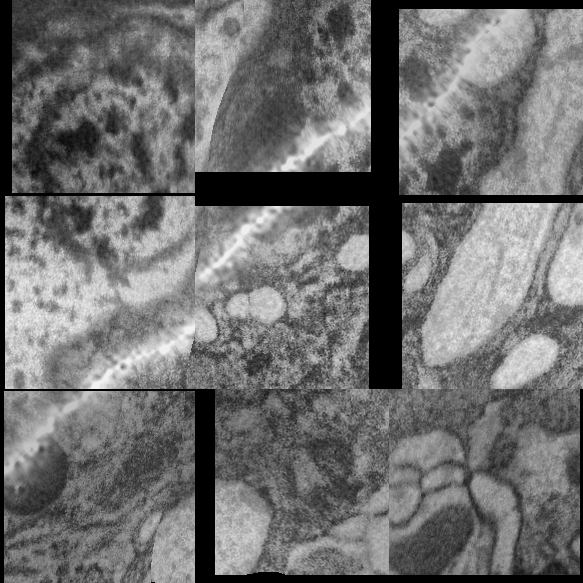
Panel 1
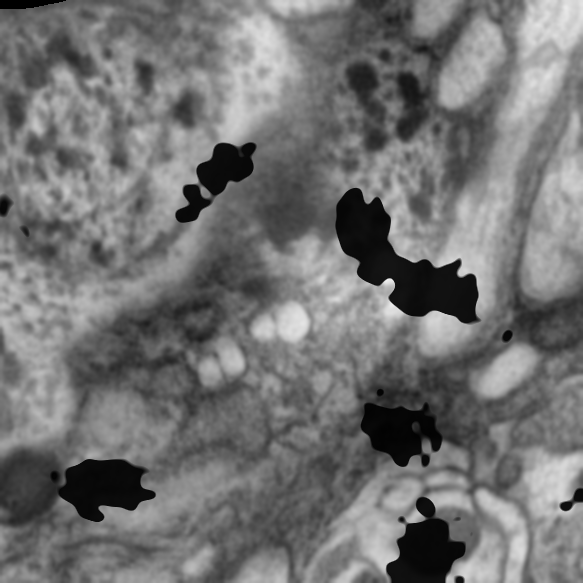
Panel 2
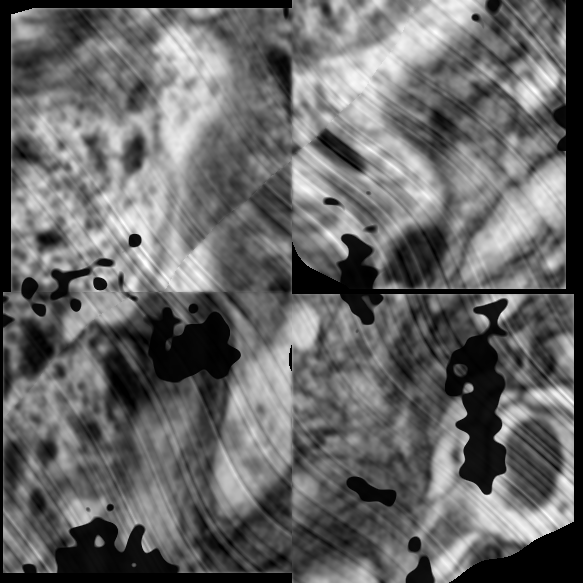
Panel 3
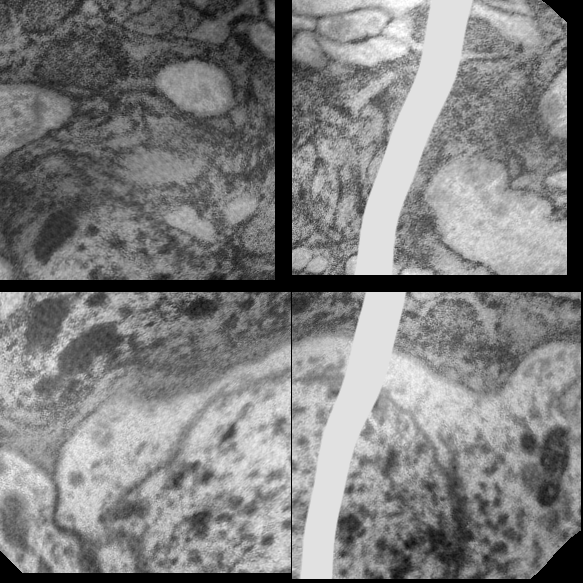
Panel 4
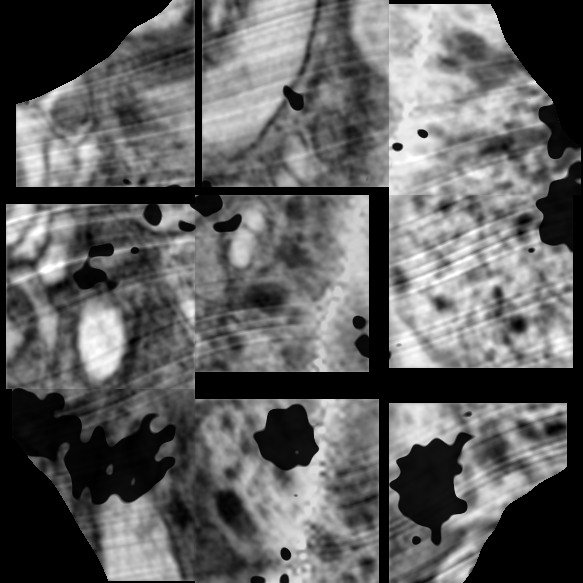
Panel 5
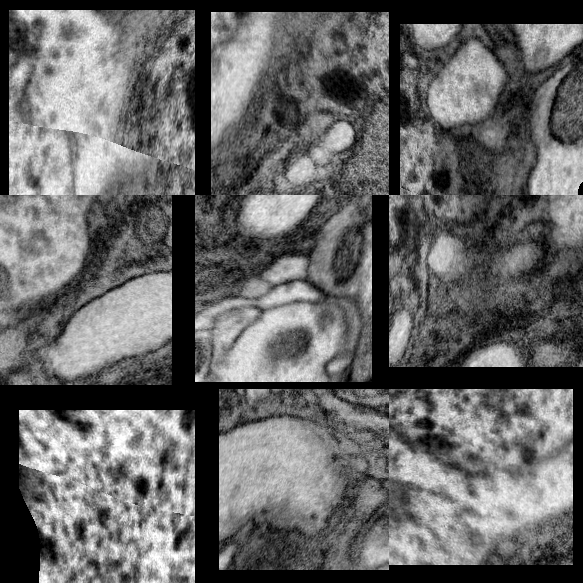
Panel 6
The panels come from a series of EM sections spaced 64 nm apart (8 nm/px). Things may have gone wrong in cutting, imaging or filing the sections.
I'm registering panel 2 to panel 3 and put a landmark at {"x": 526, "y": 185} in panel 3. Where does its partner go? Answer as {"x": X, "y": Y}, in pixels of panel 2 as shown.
{"x": 174, "y": 467}

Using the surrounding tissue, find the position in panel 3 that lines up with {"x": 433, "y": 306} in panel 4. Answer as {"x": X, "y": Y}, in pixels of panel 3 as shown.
{"x": 510, "y": 100}

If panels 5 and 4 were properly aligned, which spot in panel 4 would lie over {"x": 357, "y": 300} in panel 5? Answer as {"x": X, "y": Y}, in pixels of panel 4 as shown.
{"x": 241, "y": 357}

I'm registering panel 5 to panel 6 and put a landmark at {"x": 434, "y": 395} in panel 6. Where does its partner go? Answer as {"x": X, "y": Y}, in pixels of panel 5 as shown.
{"x": 529, "y": 182}

